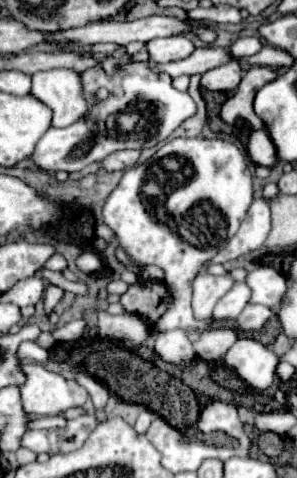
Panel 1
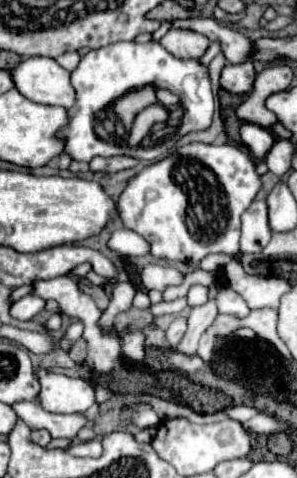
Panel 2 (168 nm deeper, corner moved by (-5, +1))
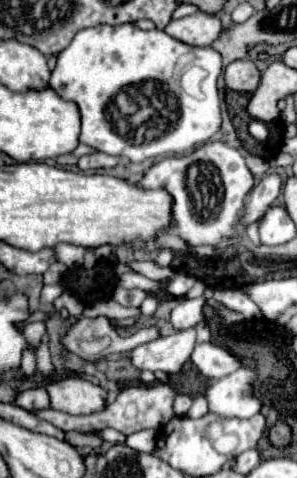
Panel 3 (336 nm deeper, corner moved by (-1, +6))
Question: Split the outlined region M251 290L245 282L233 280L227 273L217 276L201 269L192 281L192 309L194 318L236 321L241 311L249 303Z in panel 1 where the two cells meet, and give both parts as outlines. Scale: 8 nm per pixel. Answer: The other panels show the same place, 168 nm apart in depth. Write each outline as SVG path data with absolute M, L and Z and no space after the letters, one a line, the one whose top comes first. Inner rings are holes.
M201 269L192 281L192 309L194 318L203 320L212 317L214 306L235 285L233 276L227 273L217 276Z
M237 282L229 290L228 294L222 296L219 301L214 306L214 310L212 310L212 317L214 319L227 320L231 323L236 321L236 318L239 317L241 311L247 306L249 303L249 299L251 298L251 290L249 286L245 284L245 282Z

